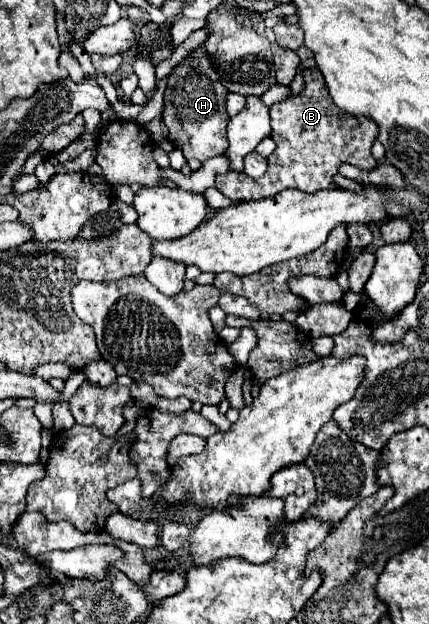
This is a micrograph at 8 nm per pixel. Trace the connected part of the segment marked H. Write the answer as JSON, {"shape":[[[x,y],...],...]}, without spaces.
{"shape":[[[200,45],[198,49],[194,49],[186,59],[184,63],[180,63],[170,75],[168,75],[168,91],[166,91],[166,97],[164,97],[164,113],[162,113],[162,119],[170,131],[168,139],[180,147],[186,155],[186,159],[208,159],[208,157],[214,157],[214,155],[220,155],[226,151],[226,125],[230,121],[228,113],[226,113],[226,87],[220,83],[218,79],[218,73],[212,69],[210,65],[210,59],[208,59],[208,53],[204,51],[204,47]]]}

